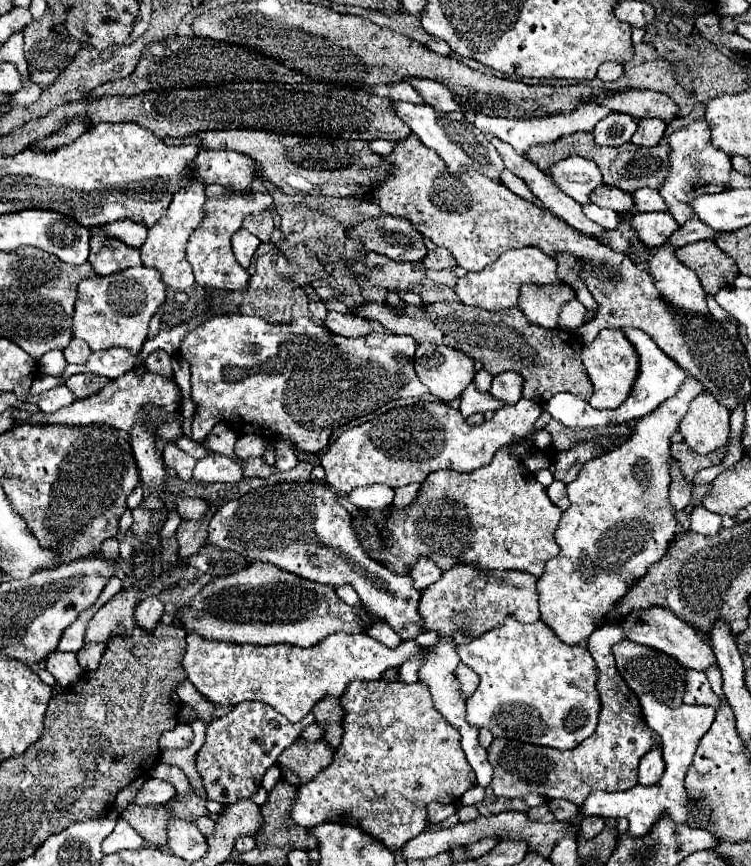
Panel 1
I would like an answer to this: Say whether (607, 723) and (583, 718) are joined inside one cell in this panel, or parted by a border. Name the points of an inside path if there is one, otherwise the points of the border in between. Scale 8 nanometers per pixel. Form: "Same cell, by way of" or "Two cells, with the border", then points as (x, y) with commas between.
Two cells, with the border (536, 745), (562, 751), (572, 750), (596, 732), (598, 717), (601, 711), (601, 699), (597, 688), (599, 675), (597, 666)

